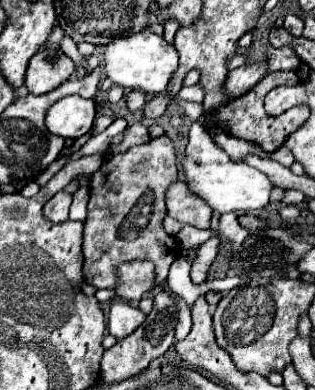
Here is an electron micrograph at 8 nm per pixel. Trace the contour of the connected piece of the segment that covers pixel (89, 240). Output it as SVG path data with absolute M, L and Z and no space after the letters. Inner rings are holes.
M164 135L146 145L134 145L124 153L104 155L102 167L90 175L90 201L82 245L86 283L96 289L116 289L118 265L128 261L152 261L158 285L168 277L168 269L180 253L176 251L176 239L162 227L166 217L166 189L178 179L174 155L174 143ZM98 203L108 205L96 211Z

